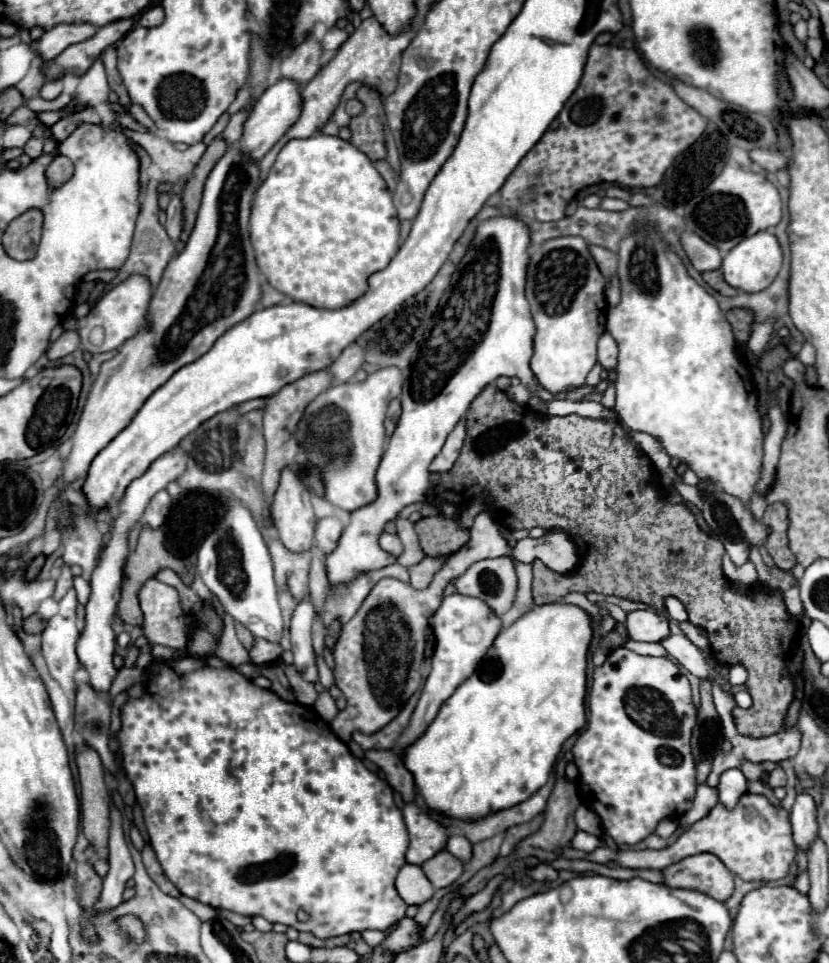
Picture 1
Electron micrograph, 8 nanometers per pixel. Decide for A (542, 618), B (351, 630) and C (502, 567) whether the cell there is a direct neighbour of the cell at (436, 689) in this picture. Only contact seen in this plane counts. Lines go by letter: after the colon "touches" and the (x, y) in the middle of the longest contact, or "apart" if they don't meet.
A: touches (454, 690)
B: touches (435, 611)
C: touches (482, 601)

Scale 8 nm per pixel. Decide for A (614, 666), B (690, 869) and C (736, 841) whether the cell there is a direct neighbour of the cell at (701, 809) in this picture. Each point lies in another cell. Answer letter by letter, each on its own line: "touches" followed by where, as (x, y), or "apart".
A: touches (692, 803)
B: apart
C: touches (702, 817)

